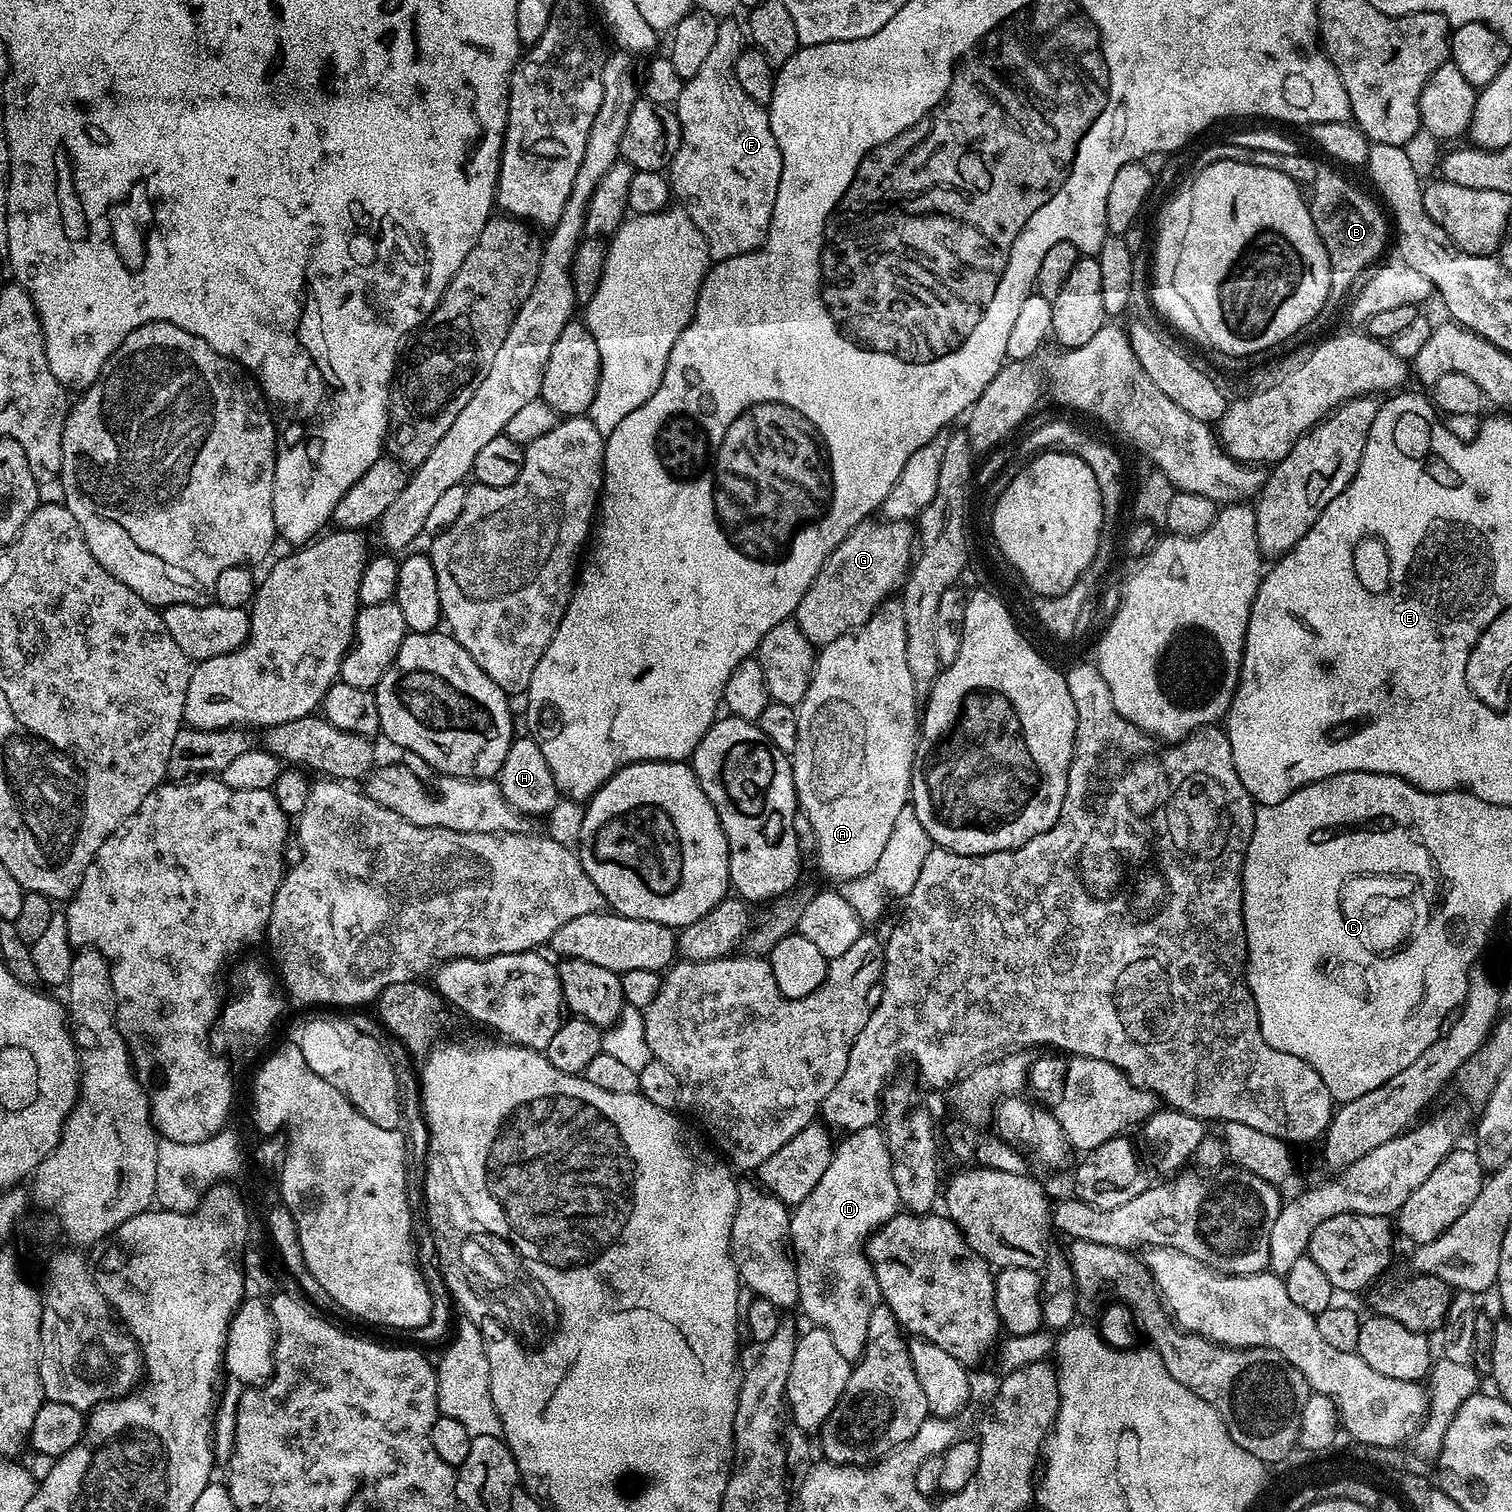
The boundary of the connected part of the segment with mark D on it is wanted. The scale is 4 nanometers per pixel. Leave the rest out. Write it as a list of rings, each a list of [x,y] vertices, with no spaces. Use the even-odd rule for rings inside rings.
[[[876,1126],[863,1128],[847,1133],[841,1140],[844,1141],[835,1145],[830,1166],[826,1166],[826,1174],[818,1178],[818,1186],[806,1194],[801,1204],[791,1209],[792,1221],[788,1235],[800,1287],[799,1311],[804,1311],[815,1327],[824,1328],[834,1338],[834,1346],[838,1346],[842,1358],[855,1362],[864,1353],[864,1335],[870,1314],[874,1314],[882,1302],[878,1278],[874,1278],[872,1264],[868,1261],[868,1239],[891,1216],[896,1215],[901,1202],[894,1186],[892,1163],[883,1131]]]

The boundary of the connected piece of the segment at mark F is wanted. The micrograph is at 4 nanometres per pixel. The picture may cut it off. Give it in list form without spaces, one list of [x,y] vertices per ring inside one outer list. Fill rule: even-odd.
[[[721,19],[718,26],[718,38],[714,42],[713,49],[710,50],[709,57],[706,58],[706,62],[702,62],[702,67],[698,69],[698,74],[694,74],[684,81],[682,94],[678,94],[674,105],[674,111],[680,123],[680,145],[674,154],[671,164],[666,169],[670,192],[675,199],[676,196],[680,199],[678,201],[679,207],[688,215],[690,222],[694,222],[694,226],[698,226],[702,238],[706,238],[708,254],[713,261],[738,258],[742,254],[750,254],[756,251],[756,249],[764,247],[764,239],[768,236],[770,218],[774,214],[774,198],[778,194],[778,182],[782,178],[782,154],[778,150],[778,142],[774,138],[774,130],[770,130],[768,109],[765,105],[754,102],[754,98],[750,98],[750,94],[746,94],[746,90],[742,90],[742,86],[738,83],[738,78],[736,77],[738,54],[744,51],[745,47],[745,29],[741,25],[739,28],[732,20]]]

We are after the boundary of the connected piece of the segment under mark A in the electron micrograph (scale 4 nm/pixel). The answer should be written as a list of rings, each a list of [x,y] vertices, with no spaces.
[[[889,598],[876,609],[875,614],[855,632],[838,638],[834,642],[823,645],[816,657],[816,665],[810,678],[810,686],[806,690],[806,698],[798,706],[798,746],[790,753],[792,761],[792,777],[796,787],[798,808],[810,820],[817,839],[815,863],[820,863],[820,872],[832,880],[847,882],[859,880],[867,876],[878,862],[882,850],[886,850],[886,841],[894,830],[894,822],[898,822],[898,814],[909,807],[912,794],[912,773],[916,759],[916,745],[918,743],[918,697],[914,690],[914,678],[910,678],[910,666],[906,663],[906,618],[902,614],[899,599]]]

